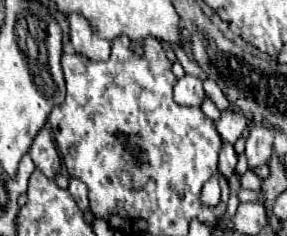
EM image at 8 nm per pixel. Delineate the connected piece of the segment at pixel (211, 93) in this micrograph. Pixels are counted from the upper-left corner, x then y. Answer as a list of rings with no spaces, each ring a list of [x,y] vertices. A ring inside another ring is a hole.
[[[205,78],[205,80],[203,80],[203,88],[205,88],[205,94],[207,94],[221,110],[227,110],[227,108],[229,108],[229,102],[227,102],[225,94],[219,90],[219,86],[217,86],[211,78]]]

